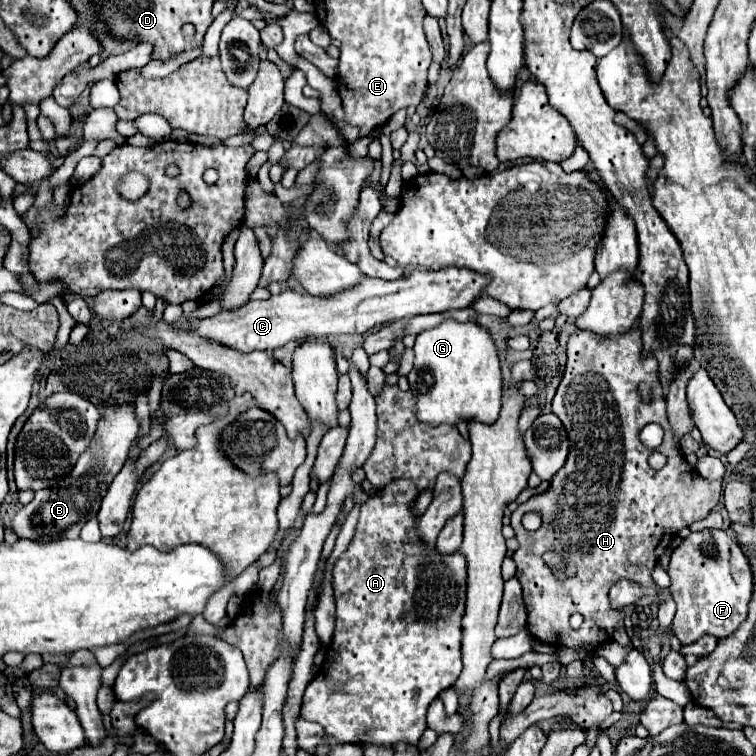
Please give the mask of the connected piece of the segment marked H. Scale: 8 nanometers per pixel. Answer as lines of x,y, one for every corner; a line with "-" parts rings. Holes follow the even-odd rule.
635,326
627,334
615,334
615,338
595,338
587,330
571,334
565,374
553,398
553,412
569,434
569,458
545,494
531,496
511,514
511,526
519,542
513,556
517,564
515,578
523,586
529,614
527,632
533,638
557,650
563,646
597,647
609,642
603,640
612,639
615,624
625,618
621,610
609,604
609,588
621,576
643,586
643,600
653,600
660,606
667,598
667,592
657,594
651,572
675,532
705,518
719,504
723,482
705,480
675,450
665,408
665,392
659,386
655,358
643,358
643,342
639,342
-
641,382
647,382
653,390
651,404
645,404
637,394
-
649,422
657,422
665,430
663,444
657,450
669,460
661,470
653,470
647,464
653,450
639,440
641,430
-
531,510
537,510
543,518
541,528
535,532
527,532
521,526
521,516
-
549,550
569,558
577,566
577,576
559,582
543,562
543,554
-
573,614
583,616
579,630
573,630
569,624

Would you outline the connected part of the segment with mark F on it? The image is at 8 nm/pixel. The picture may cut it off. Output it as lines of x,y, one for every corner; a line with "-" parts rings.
701,530
689,534
671,554
669,576
671,596
677,602
671,630
683,646
705,634
725,638
747,618
747,604
753,594
753,574
743,550
729,532

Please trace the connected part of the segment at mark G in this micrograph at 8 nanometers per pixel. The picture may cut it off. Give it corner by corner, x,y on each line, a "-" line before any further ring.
443,320
439,326
423,330
415,340
415,364
409,372
411,392
417,396
417,418
431,426
473,418
493,424
501,410
501,368
497,346
487,328
477,322

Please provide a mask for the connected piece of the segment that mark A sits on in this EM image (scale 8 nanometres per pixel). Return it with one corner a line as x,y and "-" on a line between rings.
395,480
383,486
375,496
371,496
363,506
361,506
361,516
357,524
357,532
349,544
349,548
339,556
339,560
333,566
333,591
334,600
337,604
337,624
335,624
335,634
331,640
331,646
327,650
325,662
321,672
315,676
315,680
307,686
305,696
303,696
303,706
301,706
301,718
319,722
325,726
328,737
333,737
339,742
349,742
349,744
375,744
375,746
395,746
399,740
409,740
409,744
417,744
423,730
427,728
425,714
429,704
447,688
455,684
455,678
459,678
463,662
461,662
461,618
465,610
465,592
467,592
467,560
463,554
439,554
435,546
431,550
423,550
423,542
419,542
419,534
415,534
415,510
413,504
419,496
419,488
415,482
407,480

